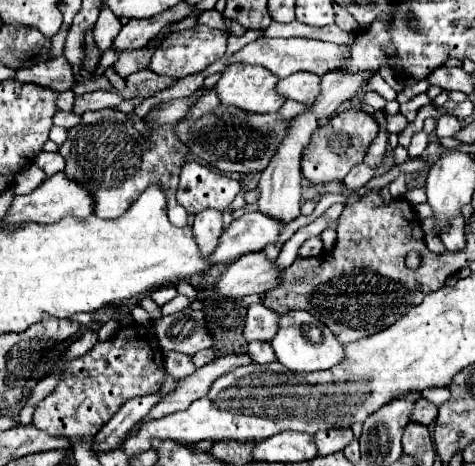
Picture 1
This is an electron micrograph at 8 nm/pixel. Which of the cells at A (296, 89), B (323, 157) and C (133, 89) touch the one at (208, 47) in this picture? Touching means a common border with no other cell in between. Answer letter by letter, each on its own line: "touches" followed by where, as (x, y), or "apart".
A: apart
B: apart
C: touches (160, 74)

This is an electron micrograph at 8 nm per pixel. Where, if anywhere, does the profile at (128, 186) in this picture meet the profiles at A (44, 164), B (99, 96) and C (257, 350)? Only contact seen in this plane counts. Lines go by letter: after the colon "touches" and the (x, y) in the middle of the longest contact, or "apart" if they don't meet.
A: touches (63, 159)
B: touches (97, 109)
C: apart

